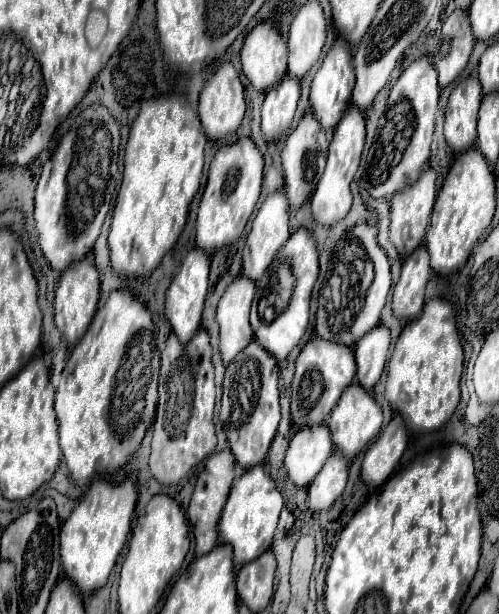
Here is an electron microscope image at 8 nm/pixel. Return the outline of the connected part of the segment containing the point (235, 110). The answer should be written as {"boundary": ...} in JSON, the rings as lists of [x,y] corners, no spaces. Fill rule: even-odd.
{"boundary":[[[231,62],[221,64],[215,74],[205,82],[201,94],[199,94],[199,120],[201,126],[205,128],[207,136],[217,140],[217,138],[225,138],[229,134],[233,134],[245,114],[245,96],[243,96],[243,84],[239,80],[237,70],[233,68]]]}

